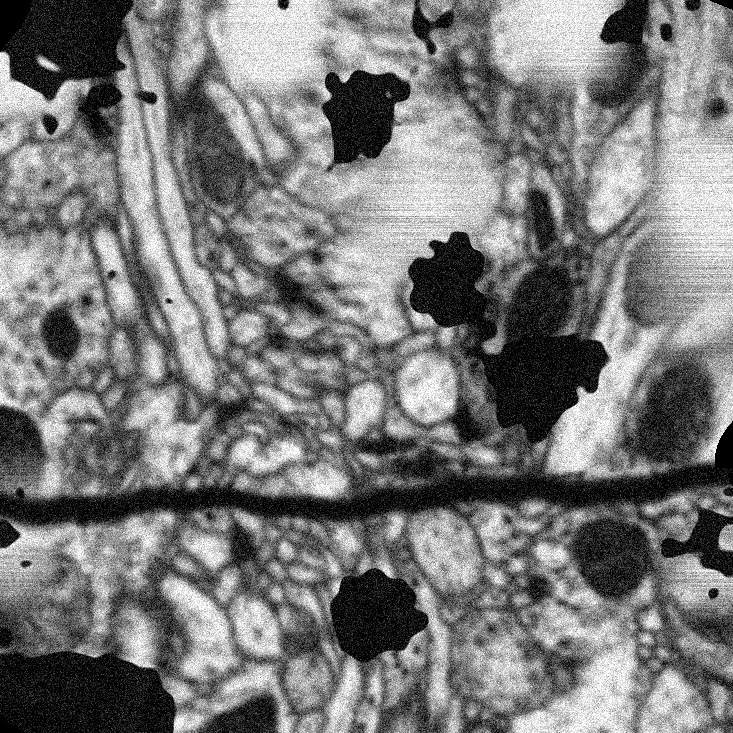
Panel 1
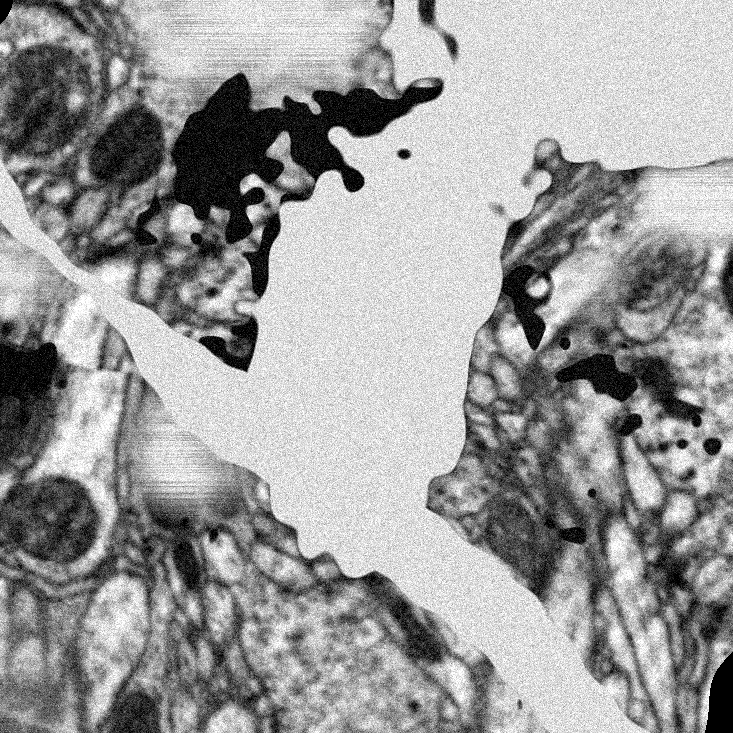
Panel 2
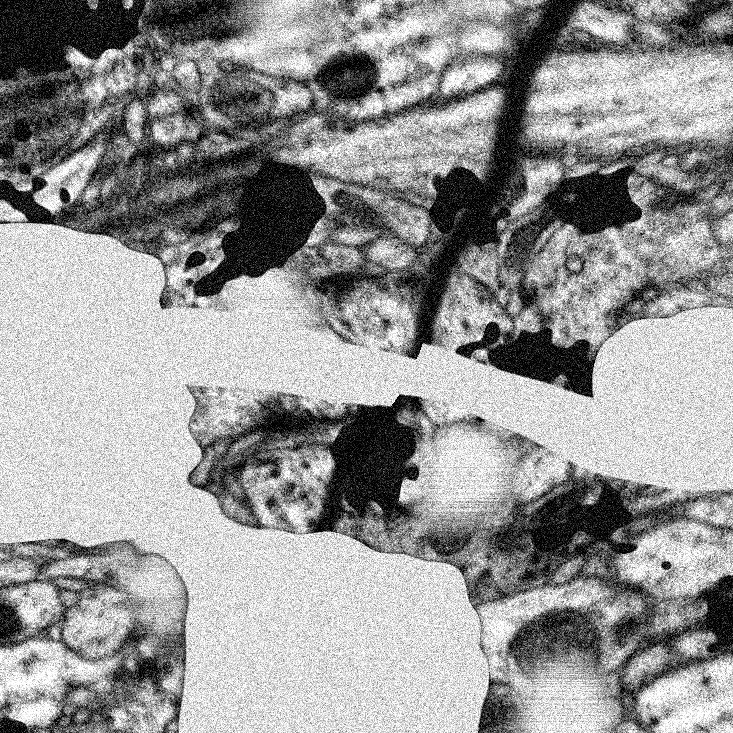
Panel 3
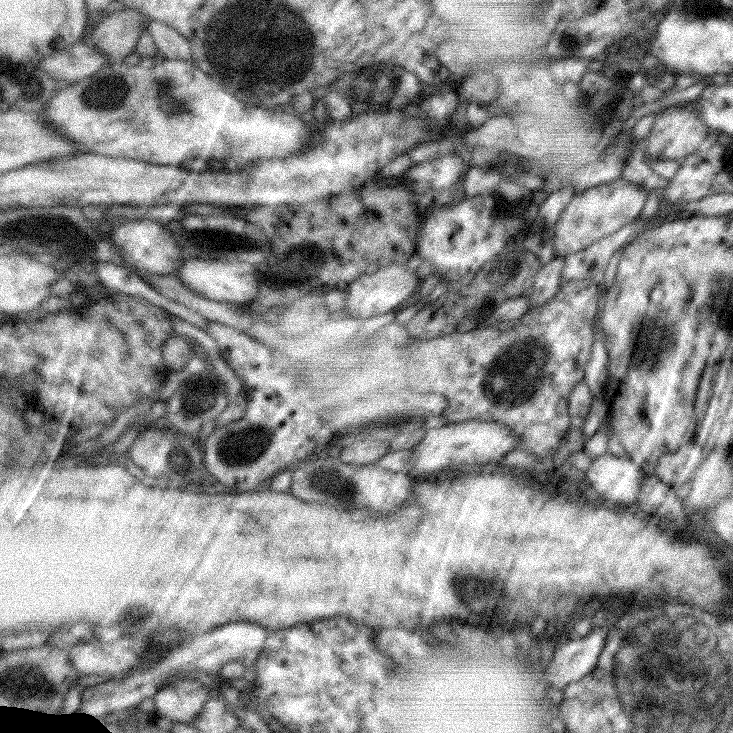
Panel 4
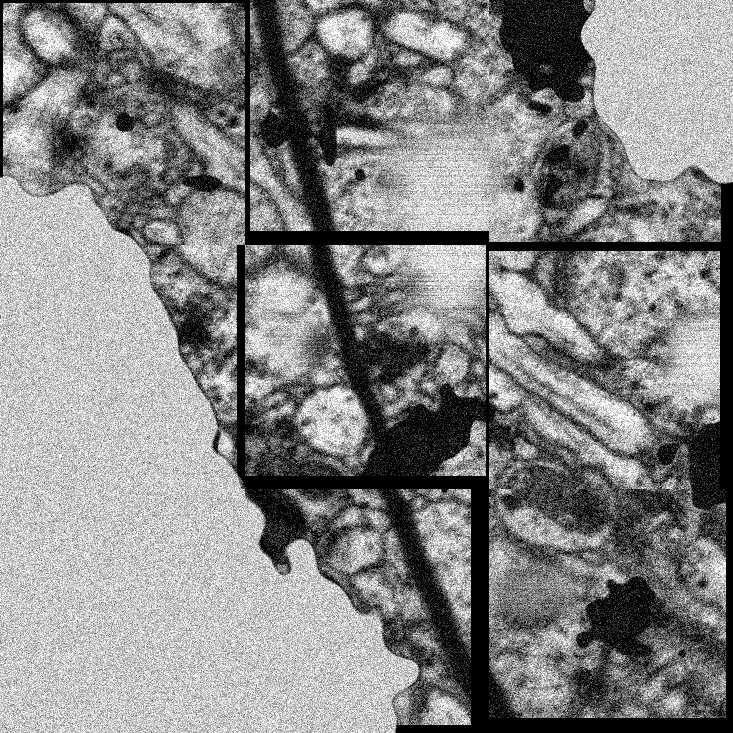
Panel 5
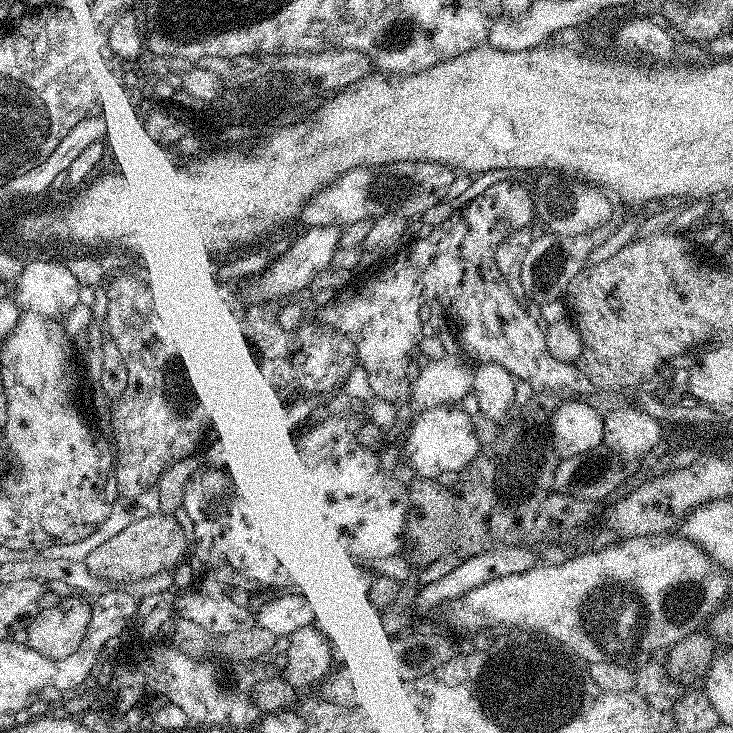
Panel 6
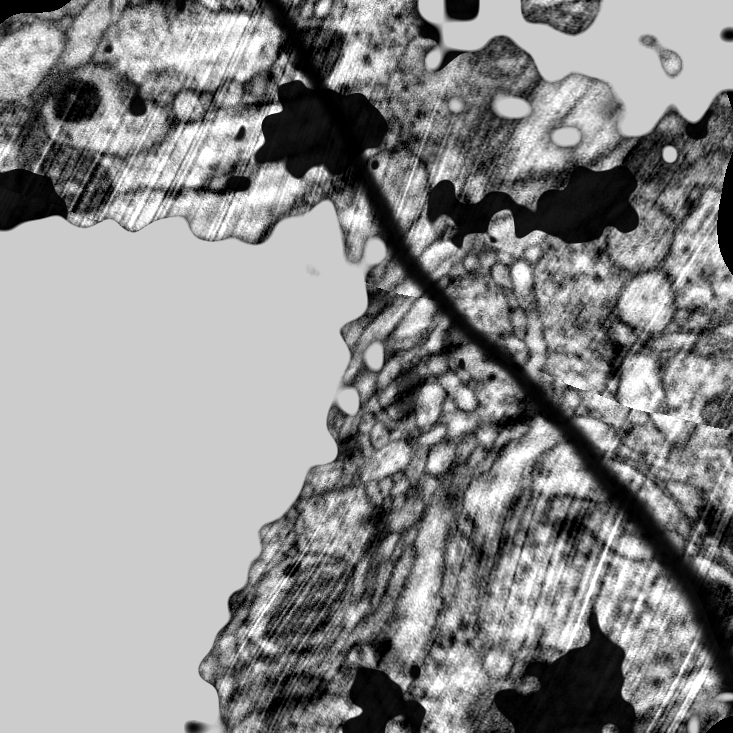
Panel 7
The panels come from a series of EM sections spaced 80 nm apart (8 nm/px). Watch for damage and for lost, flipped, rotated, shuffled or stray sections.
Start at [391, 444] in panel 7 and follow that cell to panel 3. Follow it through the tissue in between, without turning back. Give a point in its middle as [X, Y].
[391, 254]

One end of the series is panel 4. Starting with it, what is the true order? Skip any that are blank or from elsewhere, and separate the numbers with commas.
4, 6, 3, 2, 1, 5, 7

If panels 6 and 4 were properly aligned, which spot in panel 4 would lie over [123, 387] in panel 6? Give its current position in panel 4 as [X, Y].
[572, 384]

